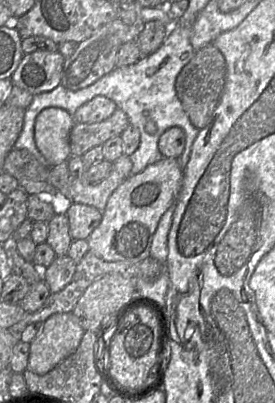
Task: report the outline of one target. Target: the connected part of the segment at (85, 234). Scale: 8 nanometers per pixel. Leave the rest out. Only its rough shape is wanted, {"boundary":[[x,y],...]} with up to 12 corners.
{"boundary":[[78,203],[64,206],[72,240],[87,239],[103,212]]}

